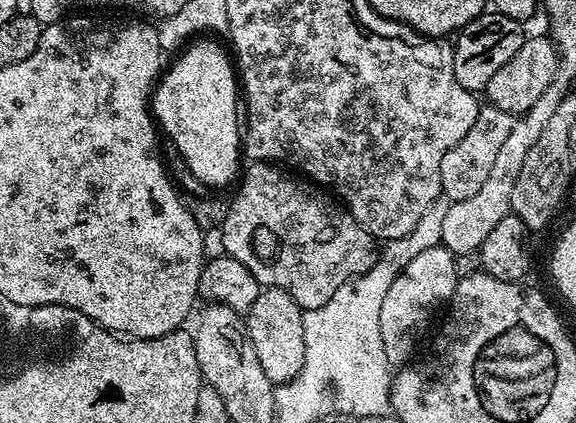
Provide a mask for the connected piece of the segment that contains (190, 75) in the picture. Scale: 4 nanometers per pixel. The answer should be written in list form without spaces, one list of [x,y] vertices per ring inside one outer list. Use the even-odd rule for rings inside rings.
[[[200,38],[189,43],[175,57],[172,69],[161,75],[150,100],[150,108],[154,113],[154,120],[166,135],[172,139],[178,155],[184,159],[188,172],[196,180],[209,184],[209,189],[220,190],[223,184],[228,184],[237,179],[238,169],[242,161],[242,120],[236,117],[236,100],[238,104],[238,72],[234,67],[231,55],[220,44],[215,44],[215,39]]]

